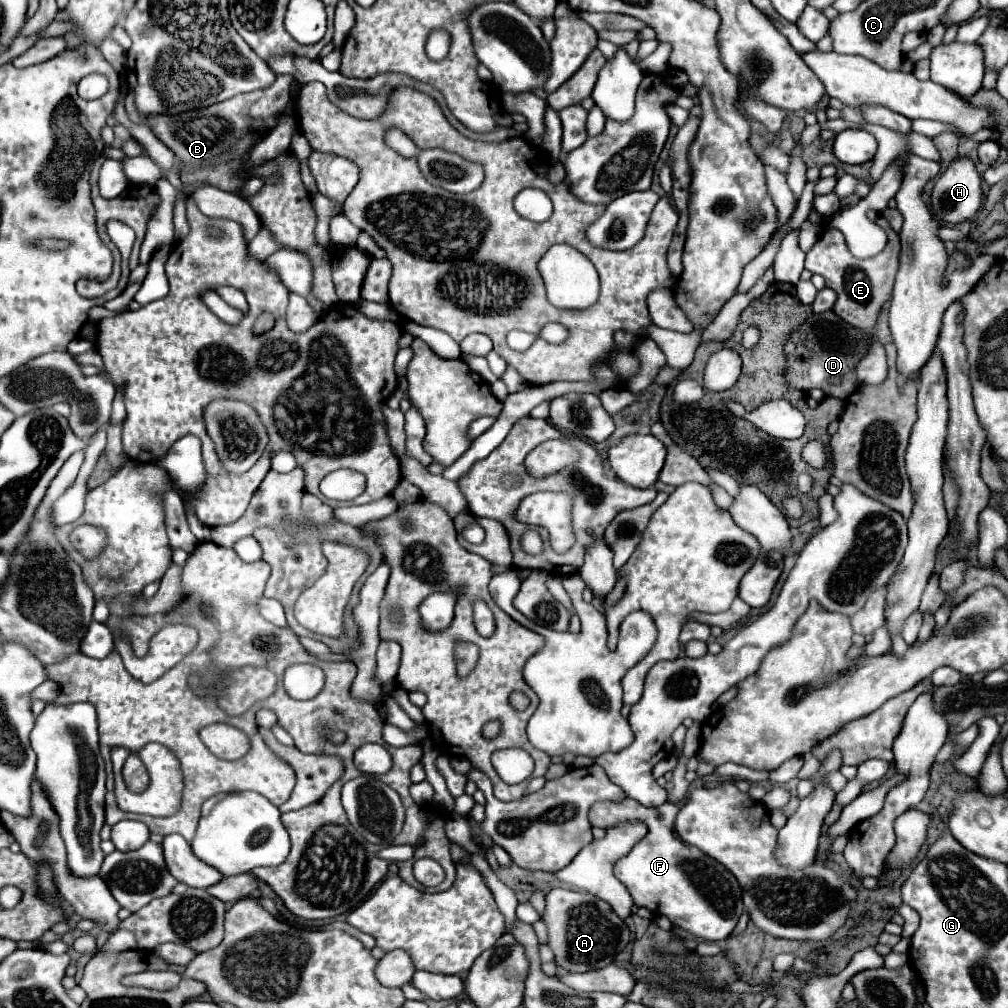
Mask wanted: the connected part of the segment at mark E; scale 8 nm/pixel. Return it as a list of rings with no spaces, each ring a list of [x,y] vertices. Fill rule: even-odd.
[[[869,210],[867,216],[875,224],[883,226],[883,230],[889,236],[885,250],[879,252],[875,258],[867,258],[867,260],[855,258],[849,252],[843,234],[835,228],[825,228],[821,232],[823,236],[813,244],[813,248],[807,252],[807,258],[805,258],[805,268],[813,274],[821,274],[825,278],[825,286],[837,292],[837,302],[833,306],[833,312],[839,318],[843,318],[845,322],[849,322],[851,326],[857,326],[859,330],[873,328],[881,306],[889,300],[893,282],[895,282],[895,274],[899,270],[899,252],[901,252],[899,234],[889,226],[889,222],[875,210]]]

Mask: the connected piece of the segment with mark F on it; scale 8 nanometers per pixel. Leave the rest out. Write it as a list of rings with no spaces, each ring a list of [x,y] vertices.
[[[625,798],[623,802],[597,802],[589,812],[589,820],[593,826],[615,826],[629,820],[647,824],[647,836],[615,864],[615,876],[625,884],[637,906],[645,906],[655,914],[665,914],[673,926],[707,942],[725,940],[743,914],[741,888],[725,866],[679,840],[675,830],[677,812],[679,806],[669,802],[657,808],[645,808]]]

